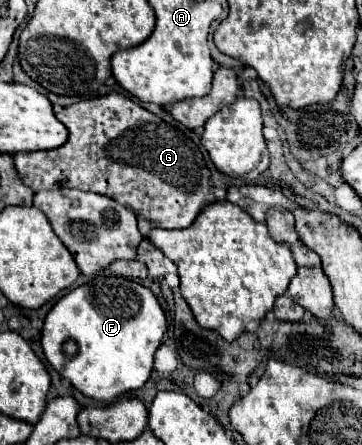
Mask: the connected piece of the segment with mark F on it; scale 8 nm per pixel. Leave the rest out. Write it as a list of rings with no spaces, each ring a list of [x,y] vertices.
[[[100,275],[52,307],[42,329],[42,349],[48,363],[80,393],[110,403],[148,381],[164,331],[166,315],[150,289],[130,279]]]

